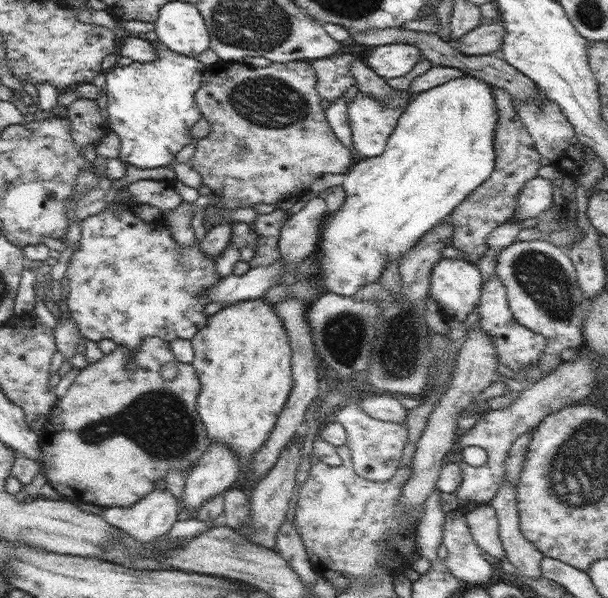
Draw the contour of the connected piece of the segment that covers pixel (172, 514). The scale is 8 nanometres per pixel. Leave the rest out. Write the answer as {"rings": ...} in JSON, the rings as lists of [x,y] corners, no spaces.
{"rings":[[[154,488],[148,497],[142,498],[136,505],[129,508],[114,506],[104,508],[101,517],[107,524],[126,532],[138,545],[150,550],[155,546],[155,541],[167,535],[178,520],[178,501],[172,492],[166,489]]]}

